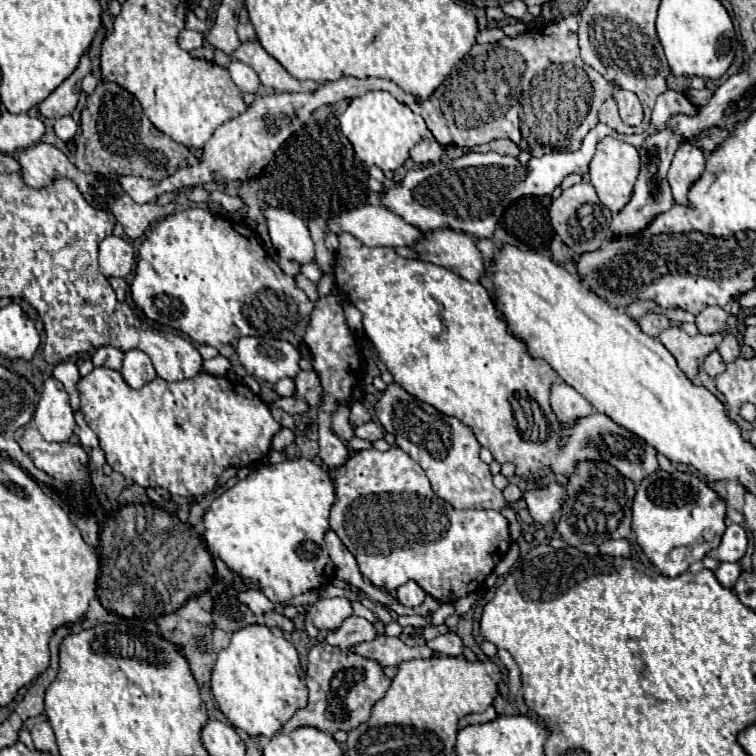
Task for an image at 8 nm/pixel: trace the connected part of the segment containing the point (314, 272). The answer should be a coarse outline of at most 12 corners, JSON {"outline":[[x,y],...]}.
{"outline":[[316,262],[304,264],[302,272],[314,284],[320,282],[322,272]]}

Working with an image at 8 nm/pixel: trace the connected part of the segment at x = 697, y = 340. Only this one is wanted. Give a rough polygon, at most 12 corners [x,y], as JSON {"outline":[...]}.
{"outline":[[728,316],[722,332],[688,336],[680,326],[660,334],[682,372],[694,380],[704,358],[738,328]]}

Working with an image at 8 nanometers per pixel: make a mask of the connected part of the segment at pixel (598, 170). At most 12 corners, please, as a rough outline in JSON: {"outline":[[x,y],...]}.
{"outline":[[600,140],[590,180],[600,202],[618,214],[638,172],[636,148]]}

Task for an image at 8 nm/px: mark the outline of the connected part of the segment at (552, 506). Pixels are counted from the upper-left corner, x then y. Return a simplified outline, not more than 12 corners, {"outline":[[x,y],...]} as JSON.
{"outline":[[558,482],[524,492],[538,526],[560,512],[564,488]]}

